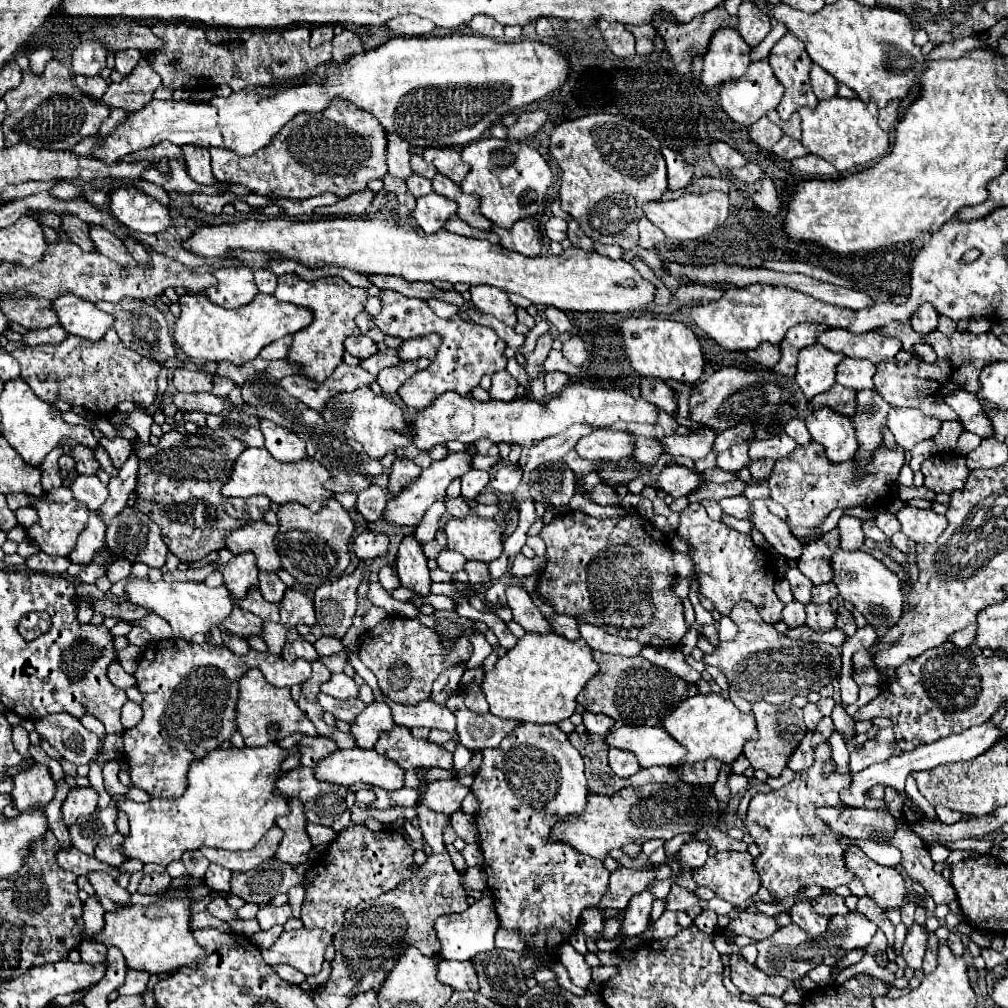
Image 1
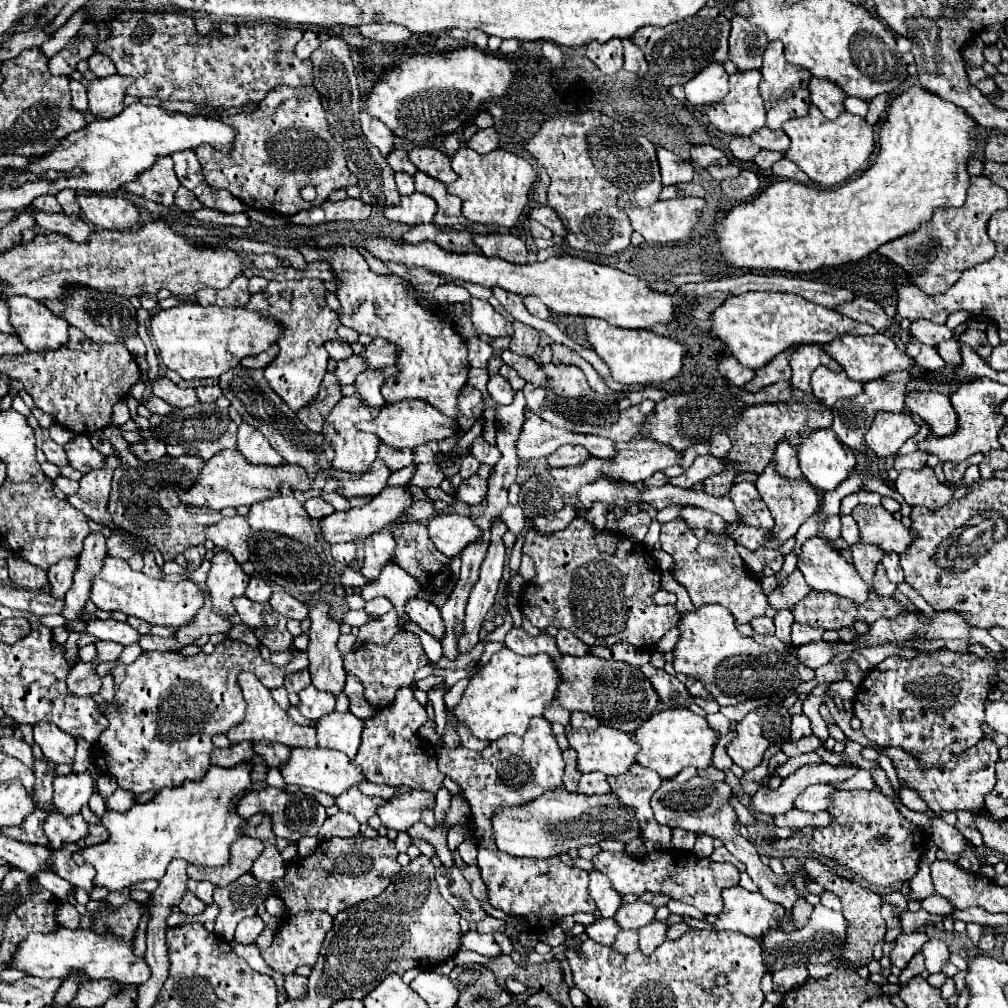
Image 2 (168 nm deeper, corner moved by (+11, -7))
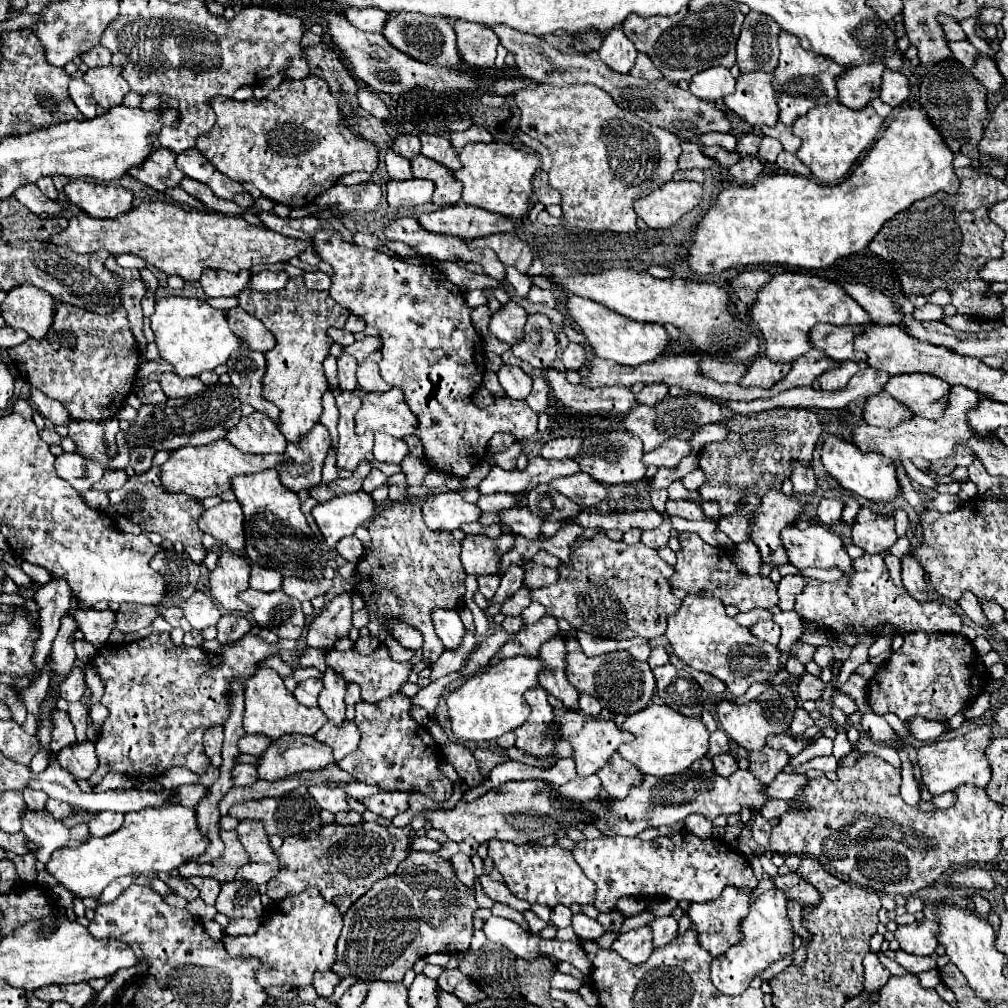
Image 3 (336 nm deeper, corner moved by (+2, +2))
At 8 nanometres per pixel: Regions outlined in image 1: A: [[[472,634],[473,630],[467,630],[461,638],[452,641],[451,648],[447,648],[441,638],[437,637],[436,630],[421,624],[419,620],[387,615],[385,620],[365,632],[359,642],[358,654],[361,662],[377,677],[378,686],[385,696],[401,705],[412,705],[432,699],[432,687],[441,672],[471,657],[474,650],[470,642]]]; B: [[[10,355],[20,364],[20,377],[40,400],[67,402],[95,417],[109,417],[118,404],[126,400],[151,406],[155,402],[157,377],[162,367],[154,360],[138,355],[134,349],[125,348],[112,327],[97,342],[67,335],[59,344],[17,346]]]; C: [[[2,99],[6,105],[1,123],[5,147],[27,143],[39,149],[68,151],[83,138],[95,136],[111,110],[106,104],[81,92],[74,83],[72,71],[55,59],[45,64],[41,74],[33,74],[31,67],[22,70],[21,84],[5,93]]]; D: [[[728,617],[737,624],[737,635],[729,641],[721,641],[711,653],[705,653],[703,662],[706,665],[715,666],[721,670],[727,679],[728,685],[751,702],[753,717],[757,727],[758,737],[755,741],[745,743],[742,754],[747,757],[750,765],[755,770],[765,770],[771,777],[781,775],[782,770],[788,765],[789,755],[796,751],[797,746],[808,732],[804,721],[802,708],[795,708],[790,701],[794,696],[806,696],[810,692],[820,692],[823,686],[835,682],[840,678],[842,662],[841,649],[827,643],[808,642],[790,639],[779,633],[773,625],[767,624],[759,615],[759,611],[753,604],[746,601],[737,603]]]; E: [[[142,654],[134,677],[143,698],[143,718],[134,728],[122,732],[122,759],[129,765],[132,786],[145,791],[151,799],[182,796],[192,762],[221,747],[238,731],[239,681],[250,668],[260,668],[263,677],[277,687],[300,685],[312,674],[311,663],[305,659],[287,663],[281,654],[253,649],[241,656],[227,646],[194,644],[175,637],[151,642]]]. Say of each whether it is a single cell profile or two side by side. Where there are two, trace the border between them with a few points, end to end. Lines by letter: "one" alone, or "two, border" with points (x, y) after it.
A: one
B: one
C: one
D: two, border (752, 703), (760, 700), (775, 704), (789, 703)
E: one

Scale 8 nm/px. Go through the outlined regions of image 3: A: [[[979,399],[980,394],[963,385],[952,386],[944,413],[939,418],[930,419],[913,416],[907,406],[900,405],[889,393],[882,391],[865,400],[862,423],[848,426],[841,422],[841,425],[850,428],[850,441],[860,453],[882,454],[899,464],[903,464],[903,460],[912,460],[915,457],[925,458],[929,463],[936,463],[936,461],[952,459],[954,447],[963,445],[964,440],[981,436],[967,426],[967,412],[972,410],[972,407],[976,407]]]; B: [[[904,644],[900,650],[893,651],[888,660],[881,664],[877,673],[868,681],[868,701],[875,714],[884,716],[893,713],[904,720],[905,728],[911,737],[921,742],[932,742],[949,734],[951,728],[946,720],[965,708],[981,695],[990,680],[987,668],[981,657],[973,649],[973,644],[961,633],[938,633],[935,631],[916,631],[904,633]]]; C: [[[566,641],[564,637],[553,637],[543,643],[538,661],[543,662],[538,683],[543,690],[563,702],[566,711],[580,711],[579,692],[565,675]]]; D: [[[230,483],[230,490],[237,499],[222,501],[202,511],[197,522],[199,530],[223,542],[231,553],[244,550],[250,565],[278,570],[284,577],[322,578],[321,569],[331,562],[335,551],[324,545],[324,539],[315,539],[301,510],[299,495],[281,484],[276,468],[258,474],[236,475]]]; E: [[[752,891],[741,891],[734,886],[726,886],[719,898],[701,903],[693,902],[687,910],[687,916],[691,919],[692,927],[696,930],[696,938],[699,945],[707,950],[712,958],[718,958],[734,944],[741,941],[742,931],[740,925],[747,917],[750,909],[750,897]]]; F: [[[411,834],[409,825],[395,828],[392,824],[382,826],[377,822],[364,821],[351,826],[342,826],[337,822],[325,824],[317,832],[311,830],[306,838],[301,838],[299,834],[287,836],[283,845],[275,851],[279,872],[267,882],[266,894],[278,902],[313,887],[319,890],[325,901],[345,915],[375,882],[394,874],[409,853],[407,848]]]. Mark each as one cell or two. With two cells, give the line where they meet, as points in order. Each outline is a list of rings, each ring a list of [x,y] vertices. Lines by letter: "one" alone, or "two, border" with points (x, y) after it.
A: two, border (912, 416), (893, 428), (874, 426), (863, 422)
B: two, border (904, 721), (914, 714), (919, 714), (926, 718), (934, 718), (937, 721), (945, 721)
C: one
D: two, border (236, 499), (243, 514), (244, 549)
E: one
F: one

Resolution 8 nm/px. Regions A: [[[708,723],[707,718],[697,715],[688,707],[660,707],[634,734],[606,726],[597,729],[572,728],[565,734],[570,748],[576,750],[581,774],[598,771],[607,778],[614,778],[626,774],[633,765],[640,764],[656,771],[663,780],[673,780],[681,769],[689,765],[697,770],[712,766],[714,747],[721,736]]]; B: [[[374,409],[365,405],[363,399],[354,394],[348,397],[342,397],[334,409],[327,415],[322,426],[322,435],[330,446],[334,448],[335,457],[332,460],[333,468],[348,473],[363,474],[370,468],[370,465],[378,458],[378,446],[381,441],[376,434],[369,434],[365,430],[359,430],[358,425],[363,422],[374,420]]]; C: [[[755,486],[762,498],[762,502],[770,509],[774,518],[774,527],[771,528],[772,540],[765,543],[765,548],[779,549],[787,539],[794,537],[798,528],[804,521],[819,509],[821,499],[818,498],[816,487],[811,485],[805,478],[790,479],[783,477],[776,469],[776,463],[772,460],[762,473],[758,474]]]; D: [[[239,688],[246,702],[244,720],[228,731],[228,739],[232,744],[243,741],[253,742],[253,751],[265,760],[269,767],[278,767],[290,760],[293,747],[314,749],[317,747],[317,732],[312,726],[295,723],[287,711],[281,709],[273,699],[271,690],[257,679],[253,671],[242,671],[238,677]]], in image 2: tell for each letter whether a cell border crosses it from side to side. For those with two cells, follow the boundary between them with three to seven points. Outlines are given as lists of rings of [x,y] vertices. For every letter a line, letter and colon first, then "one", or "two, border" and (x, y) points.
A: two, border (631, 734), (630, 737), (640, 748), (635, 758), (637, 763)
B: one
C: one
D: two, border (253, 742), (275, 741), (286, 744), (291, 748)

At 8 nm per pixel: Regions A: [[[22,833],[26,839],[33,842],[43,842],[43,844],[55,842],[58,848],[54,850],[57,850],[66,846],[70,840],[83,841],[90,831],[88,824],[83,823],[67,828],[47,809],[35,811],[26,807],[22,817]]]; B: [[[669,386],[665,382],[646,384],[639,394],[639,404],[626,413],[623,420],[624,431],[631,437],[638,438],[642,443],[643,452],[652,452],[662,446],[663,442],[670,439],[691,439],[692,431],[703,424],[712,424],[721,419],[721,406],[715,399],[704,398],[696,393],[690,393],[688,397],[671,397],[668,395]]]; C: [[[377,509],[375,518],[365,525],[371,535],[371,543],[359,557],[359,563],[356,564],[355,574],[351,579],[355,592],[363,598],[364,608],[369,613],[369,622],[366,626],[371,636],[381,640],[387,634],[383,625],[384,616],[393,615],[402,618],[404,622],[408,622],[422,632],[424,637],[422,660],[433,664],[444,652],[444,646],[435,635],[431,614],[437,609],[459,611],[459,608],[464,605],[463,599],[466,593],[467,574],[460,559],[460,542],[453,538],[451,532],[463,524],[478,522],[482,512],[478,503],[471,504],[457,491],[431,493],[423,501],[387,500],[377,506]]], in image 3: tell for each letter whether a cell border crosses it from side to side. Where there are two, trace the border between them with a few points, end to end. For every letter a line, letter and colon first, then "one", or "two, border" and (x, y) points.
A: one
B: two, border (667, 394), (661, 401), (653, 404), (639, 403)
C: two, border (421, 501), (420, 511), (423, 521), (431, 529), (445, 529), (450, 532)

